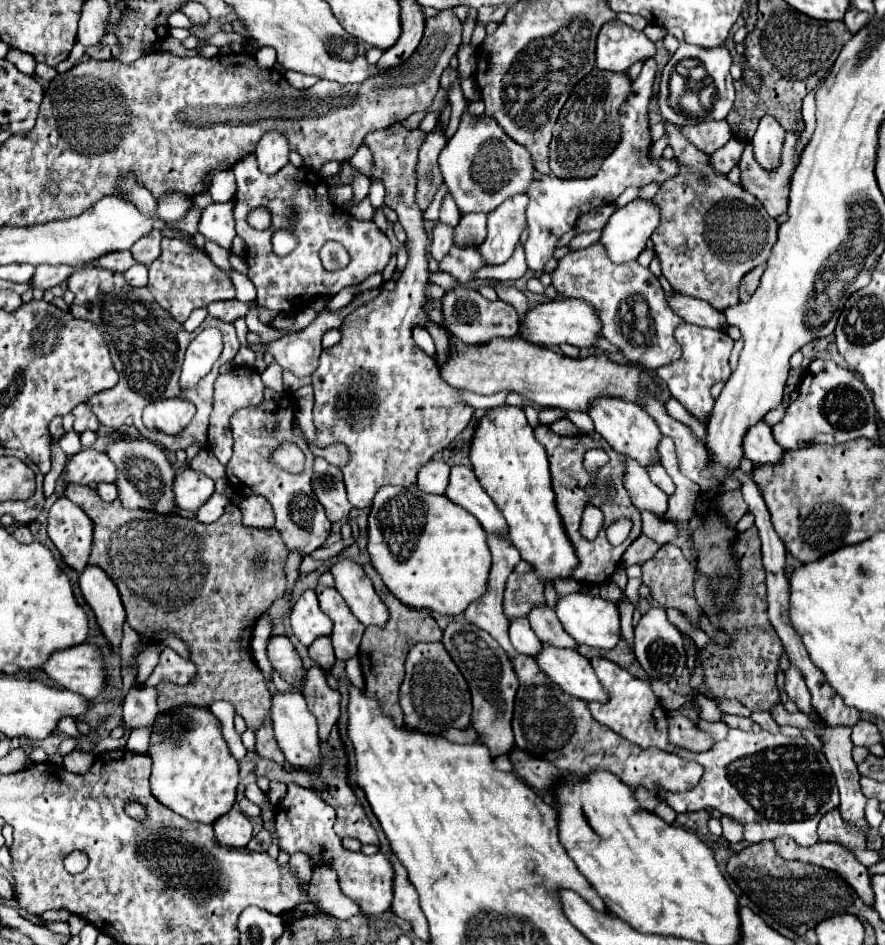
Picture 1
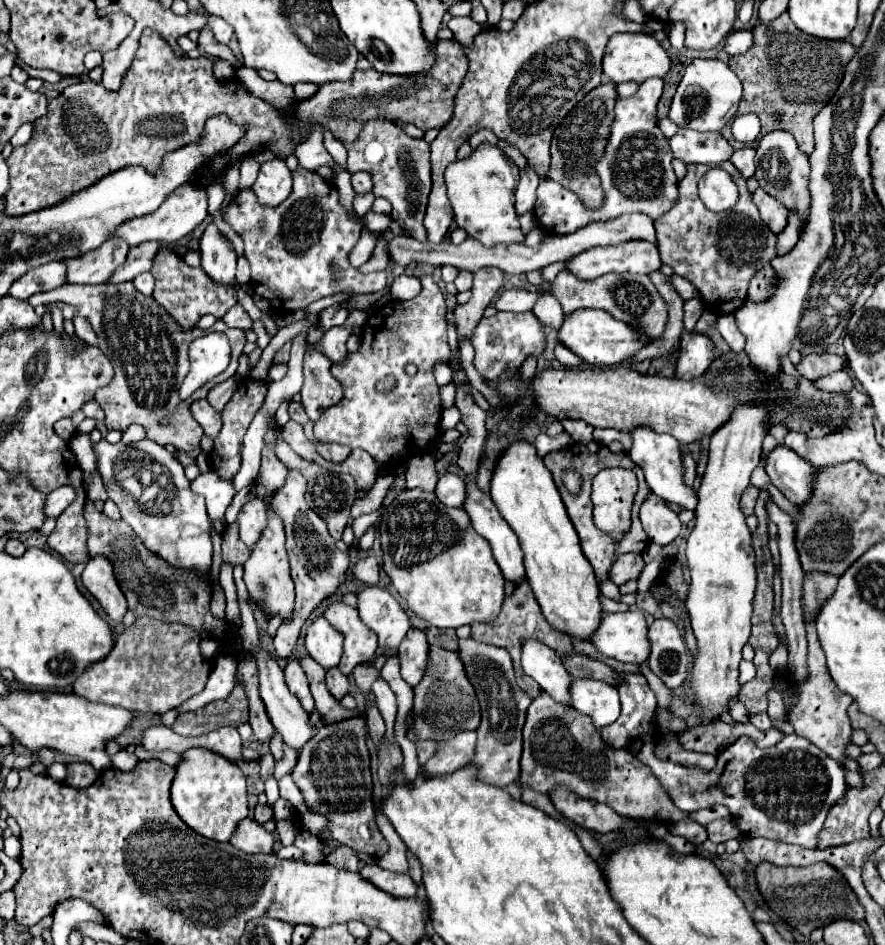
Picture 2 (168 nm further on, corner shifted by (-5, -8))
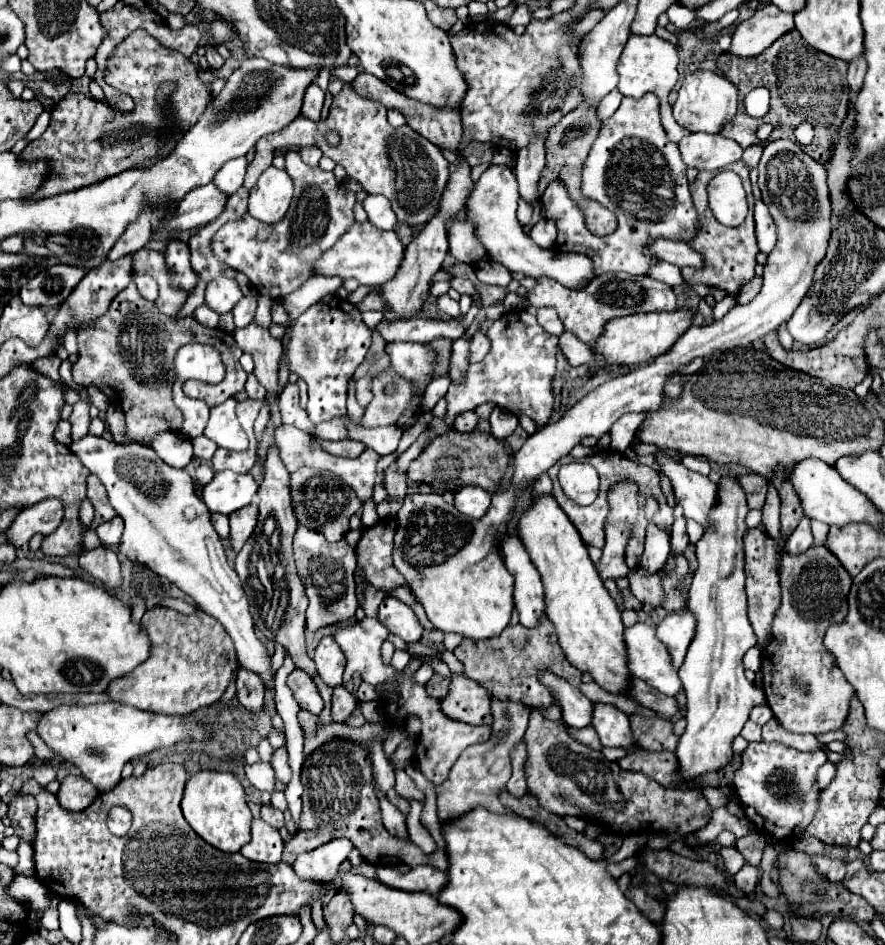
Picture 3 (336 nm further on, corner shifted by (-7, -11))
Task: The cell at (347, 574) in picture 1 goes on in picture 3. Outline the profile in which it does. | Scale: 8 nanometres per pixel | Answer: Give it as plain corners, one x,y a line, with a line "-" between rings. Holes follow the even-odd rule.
384,598
376,618
388,628
390,634
400,636
404,642
418,642
422,638
422,626
416,614
398,598

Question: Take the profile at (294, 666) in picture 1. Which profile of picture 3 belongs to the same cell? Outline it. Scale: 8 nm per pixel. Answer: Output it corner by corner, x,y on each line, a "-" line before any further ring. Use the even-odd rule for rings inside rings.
294,670
288,676
288,686
290,686
290,690
292,690
292,694
302,710
308,710
312,714
320,714
324,702
318,694
314,680
304,670

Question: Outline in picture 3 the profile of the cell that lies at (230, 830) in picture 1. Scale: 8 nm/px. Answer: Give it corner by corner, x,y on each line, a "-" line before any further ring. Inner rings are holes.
262,820
252,822
252,838
242,846
242,854
254,862
280,862
284,842
276,828

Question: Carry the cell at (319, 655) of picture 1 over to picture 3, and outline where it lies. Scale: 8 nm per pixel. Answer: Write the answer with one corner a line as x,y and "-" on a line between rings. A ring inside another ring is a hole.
336,686
332,692
332,720
344,722
354,708
356,708
356,698
344,686

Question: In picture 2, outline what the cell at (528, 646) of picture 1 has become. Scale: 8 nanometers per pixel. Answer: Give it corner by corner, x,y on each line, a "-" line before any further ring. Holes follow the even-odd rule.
526,641
522,649
522,669
556,703
570,705
572,679
550,647
544,647
540,641

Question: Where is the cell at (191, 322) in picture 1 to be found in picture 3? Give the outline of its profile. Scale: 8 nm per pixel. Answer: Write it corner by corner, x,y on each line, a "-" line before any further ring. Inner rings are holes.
202,304
194,310
194,318
196,318
196,322
200,322
206,328
216,328
218,326
218,314
214,310
210,310
206,304

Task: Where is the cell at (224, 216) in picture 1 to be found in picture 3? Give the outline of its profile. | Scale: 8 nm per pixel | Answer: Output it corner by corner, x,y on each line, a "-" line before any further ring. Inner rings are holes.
220,276
206,286
206,304
218,314
230,312
240,298
242,290
234,278

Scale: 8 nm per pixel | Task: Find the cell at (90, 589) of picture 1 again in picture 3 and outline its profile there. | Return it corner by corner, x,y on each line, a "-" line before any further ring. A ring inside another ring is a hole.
98,546
94,550
86,550
80,554
80,568
94,580
102,582
106,590
114,592
122,586
122,572
118,556
104,546

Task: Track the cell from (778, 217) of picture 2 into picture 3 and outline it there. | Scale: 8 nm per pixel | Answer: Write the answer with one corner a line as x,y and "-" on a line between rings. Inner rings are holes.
756,200
754,204
754,220
756,220
756,238
760,252
772,252
776,246
776,224
770,218
770,212
762,200

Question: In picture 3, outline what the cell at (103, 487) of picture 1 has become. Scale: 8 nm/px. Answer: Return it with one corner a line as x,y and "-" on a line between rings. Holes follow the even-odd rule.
116,516
116,518
100,524
96,528
96,534
102,540
102,544
118,544
120,536
122,536
122,530
124,530
124,522
122,522
120,516

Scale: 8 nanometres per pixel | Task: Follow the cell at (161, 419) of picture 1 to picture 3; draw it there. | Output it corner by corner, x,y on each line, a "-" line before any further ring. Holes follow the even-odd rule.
226,400
224,404
210,408
210,420
204,428
204,436
214,440
220,448
230,450
244,450
246,448
246,434
238,426
236,414
234,414
236,400

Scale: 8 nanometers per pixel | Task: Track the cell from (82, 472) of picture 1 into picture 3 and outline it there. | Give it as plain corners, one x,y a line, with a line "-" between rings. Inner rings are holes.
46,498
44,502
24,508
14,520
14,526
10,526
10,530
6,532
6,536
14,546
22,546
36,532
44,536
54,532
60,526
62,518
64,518
64,504
58,498

